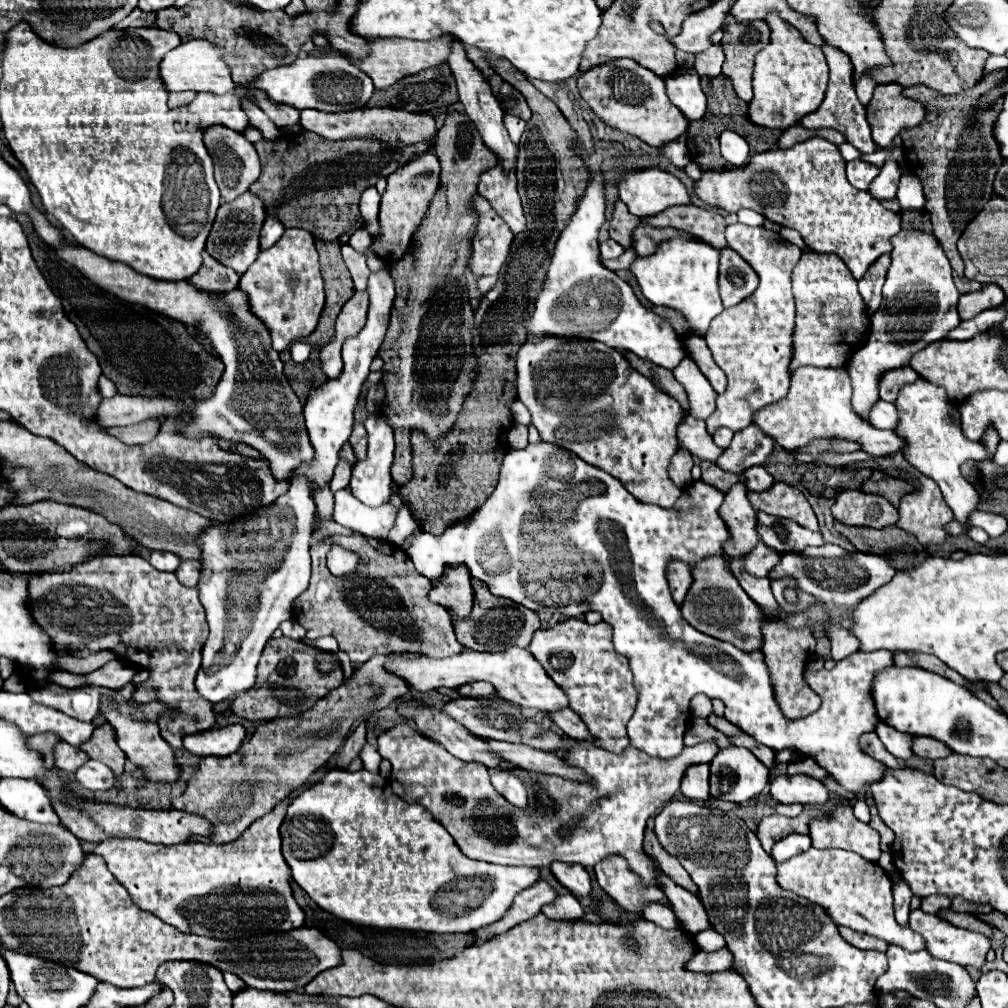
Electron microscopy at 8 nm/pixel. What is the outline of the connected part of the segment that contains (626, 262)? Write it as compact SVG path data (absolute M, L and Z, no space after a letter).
M624 250L624 254L620 256L620 258L616 258L616 260L602 260L600 258L600 262L608 268L608 270L622 270L622 268L628 268L632 262L634 262L634 258L636 258L636 252L632 252L632 250Z

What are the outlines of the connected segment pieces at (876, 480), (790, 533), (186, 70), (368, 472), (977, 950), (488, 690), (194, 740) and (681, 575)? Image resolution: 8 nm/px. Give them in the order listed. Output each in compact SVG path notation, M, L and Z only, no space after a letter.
M874 472L874 476L864 482L862 490L866 494L880 494L880 496L884 496L896 508L898 508L902 496L914 492L912 484L908 484L904 480L896 480L896 478L888 476L888 474L880 474L880 472Z
M758 512L758 534L760 538L778 552L804 552L808 546L822 546L824 538L820 532L812 532L796 524L794 520L770 516Z
M188 40L170 50L162 64L160 64L160 76L166 84L168 90L182 92L182 90L192 90L192 92L212 92L212 94L226 94L236 88L236 84L230 78L230 68L224 62L224 52L204 40Z
M372 414L366 420L366 430L368 430L368 460L354 464L350 492L366 506L380 506L380 504L388 502L390 494L392 494L390 466L392 466L392 458L394 458L394 432L388 426L388 422L378 414Z
M920 908L918 910L912 910L910 912L910 920L908 920L910 928L918 934L922 934L926 938L926 950L940 958L940 960L948 960L948 962L956 962L960 966L976 966L980 968L984 962L986 962L986 954L990 950L990 938L984 936L984 934L978 934L978 932L970 932L970 930L964 930L964 928L956 928L948 922L944 922L942 918L934 916L934 914L926 914L922 912Z
M474 682L458 688L462 696L472 696L472 698L482 698L482 696L496 696L496 688L492 688L488 682Z
M232 724L226 728L212 728L194 736L184 738L184 748L196 756L230 756L238 752L246 738L242 724Z
M674 560L672 564L668 564L666 568L666 580L672 592L672 598L676 600L676 604L682 604L690 584L692 584L692 572L688 564L680 564L678 560Z

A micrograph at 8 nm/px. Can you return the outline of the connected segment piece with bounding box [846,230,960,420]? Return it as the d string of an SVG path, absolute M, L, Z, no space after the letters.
M900 230L892 236L892 264L882 288L882 304L872 316L872 330L868 342L852 354L848 360L848 372L852 378L852 408L868 420L868 410L878 402L878 380L886 370L906 366L910 358L926 348L930 342L942 340L960 318L956 312L960 292L952 280L952 268L936 242L932 232L924 230Z

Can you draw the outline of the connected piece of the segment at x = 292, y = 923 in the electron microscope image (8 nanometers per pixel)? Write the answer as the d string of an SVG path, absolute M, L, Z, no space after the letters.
M290 798L282 800L270 814L256 820L238 840L230 844L202 844L188 842L176 846L148 844L142 840L110 838L96 844L94 854L102 856L114 878L128 890L132 902L146 912L152 912L162 922L178 928L180 932L208 936L208 938L244 938L270 930L294 930L302 926L302 908L296 904L288 878L290 868L280 850L280 824L284 820Z

